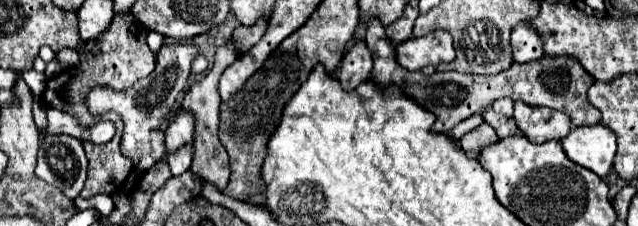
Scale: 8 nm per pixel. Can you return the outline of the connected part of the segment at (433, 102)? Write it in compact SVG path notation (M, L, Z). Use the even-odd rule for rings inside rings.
M368 19L368 33L366 33L366 43L374 53L374 69L372 69L372 79L380 87L386 85L400 85L408 95L412 95L424 109L434 113L438 117L434 131L440 133L450 133L454 125L464 121L466 117L474 113L484 113L486 107L490 107L496 99L500 97L510 97L512 101L524 101L534 107L548 107L562 111L570 117L572 125L596 125L600 123L600 111L592 107L586 99L588 87L594 83L594 77L588 75L588 71L578 63L578 59L570 55L542 55L542 59L530 61L530 63L512 63L508 71L502 71L498 75L468 75L468 73L438 73L432 75L436 81L430 81L432 77L424 77L420 71L410 73L396 63L396 53L394 53L394 43L386 39L384 25L380 19Z

